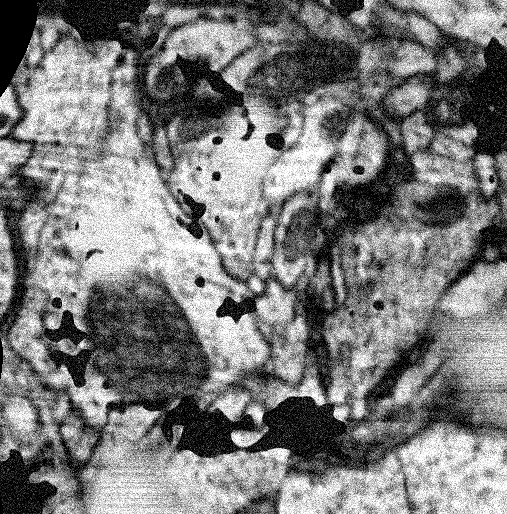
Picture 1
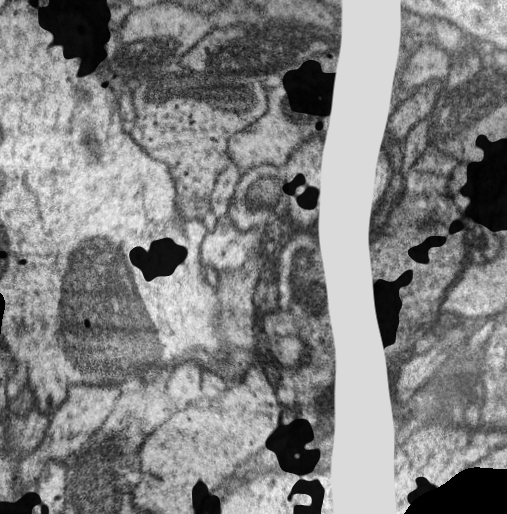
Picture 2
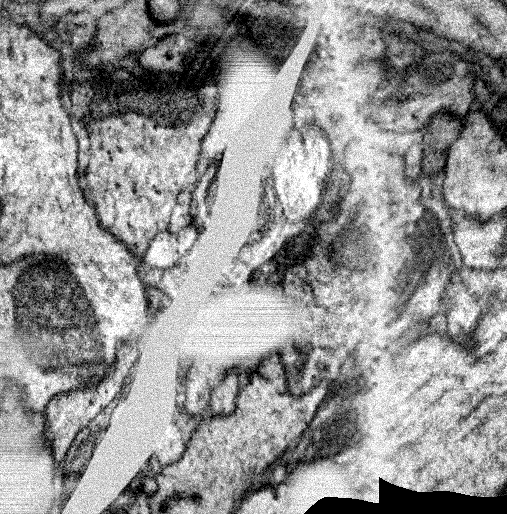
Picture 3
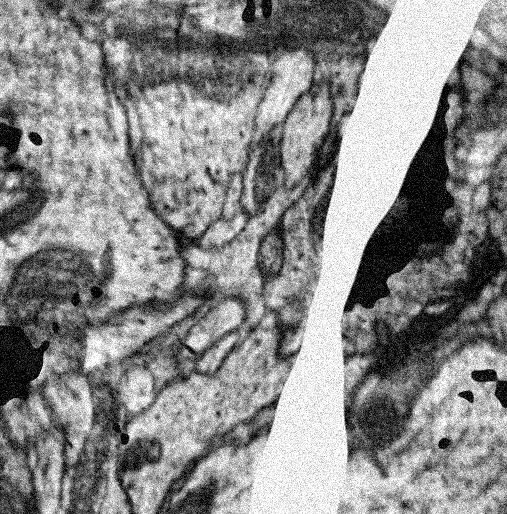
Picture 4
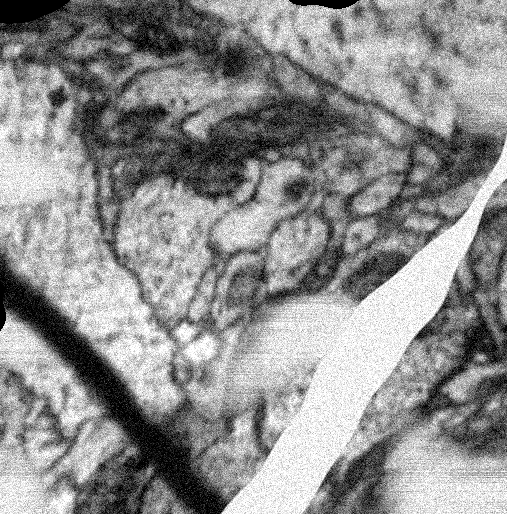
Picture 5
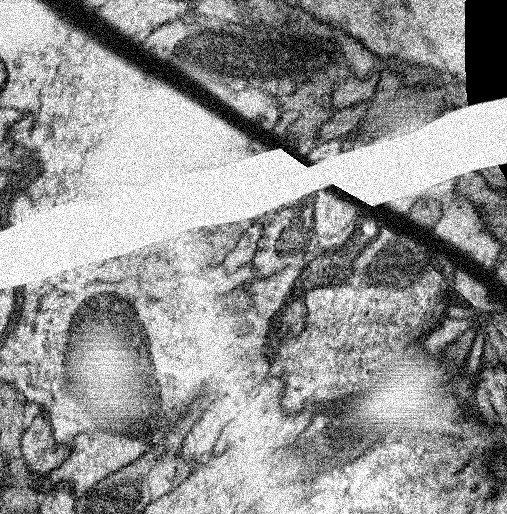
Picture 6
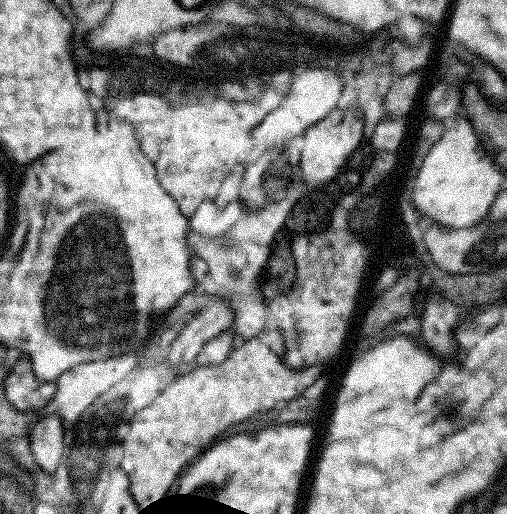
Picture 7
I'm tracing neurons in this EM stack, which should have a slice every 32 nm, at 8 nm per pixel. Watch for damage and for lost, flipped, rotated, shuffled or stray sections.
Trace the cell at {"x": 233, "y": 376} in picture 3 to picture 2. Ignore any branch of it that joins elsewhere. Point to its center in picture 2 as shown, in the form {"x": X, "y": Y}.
{"x": 213, "y": 384}

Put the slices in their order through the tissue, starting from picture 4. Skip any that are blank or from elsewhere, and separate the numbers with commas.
4, 3, 7, 6, 5, 1, 2

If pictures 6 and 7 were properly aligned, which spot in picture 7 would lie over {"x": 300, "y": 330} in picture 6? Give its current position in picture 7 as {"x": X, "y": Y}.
{"x": 290, "y": 291}

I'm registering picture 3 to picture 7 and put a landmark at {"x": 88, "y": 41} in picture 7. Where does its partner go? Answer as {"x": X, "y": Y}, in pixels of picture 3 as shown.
{"x": 70, "y": 64}

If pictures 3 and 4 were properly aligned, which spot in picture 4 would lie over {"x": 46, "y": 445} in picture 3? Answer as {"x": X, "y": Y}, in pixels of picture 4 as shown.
{"x": 54, "y": 451}

